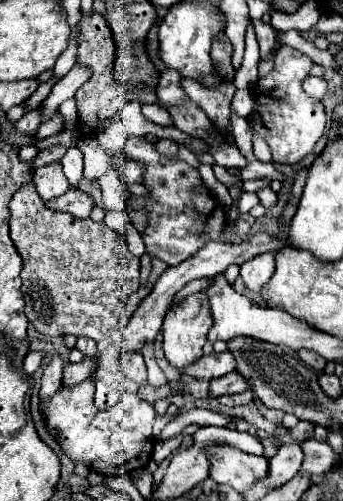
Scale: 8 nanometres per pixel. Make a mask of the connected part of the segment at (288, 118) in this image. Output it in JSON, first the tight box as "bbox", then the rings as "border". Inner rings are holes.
{"bbox":[251,45,327,165],"border":[[[281,45],[269,75],[263,77],[257,85],[253,85],[255,111],[251,113],[251,129],[269,143],[275,163],[285,163],[285,165],[299,163],[305,155],[313,151],[315,143],[321,139],[325,131],[327,117],[323,103],[319,99],[309,97],[301,89],[301,83],[309,75],[311,67],[313,61],[307,55],[303,55],[293,47]]]}

